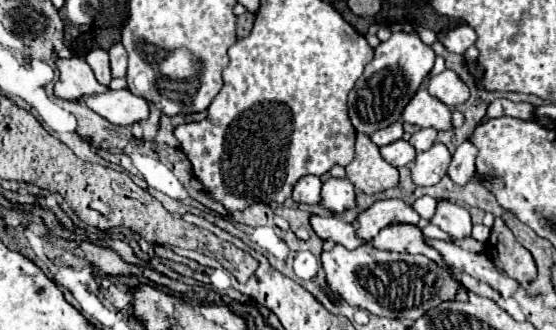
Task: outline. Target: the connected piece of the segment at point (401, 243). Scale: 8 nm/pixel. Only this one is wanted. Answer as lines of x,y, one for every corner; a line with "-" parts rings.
395,226
395,228
383,228
375,238
373,246
379,250
391,250
391,252
409,252
409,254
423,254
431,260
435,260
441,266
447,266
441,260
441,254
433,248
429,248
423,242
423,234
417,226

